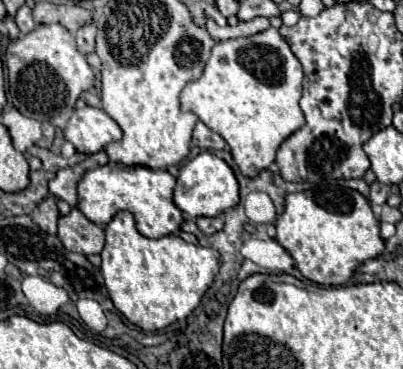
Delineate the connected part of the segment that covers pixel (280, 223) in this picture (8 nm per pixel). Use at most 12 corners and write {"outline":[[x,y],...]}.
{"outline":[[356,190],[286,196],[276,240],[320,286],[346,284],[384,240]]}

